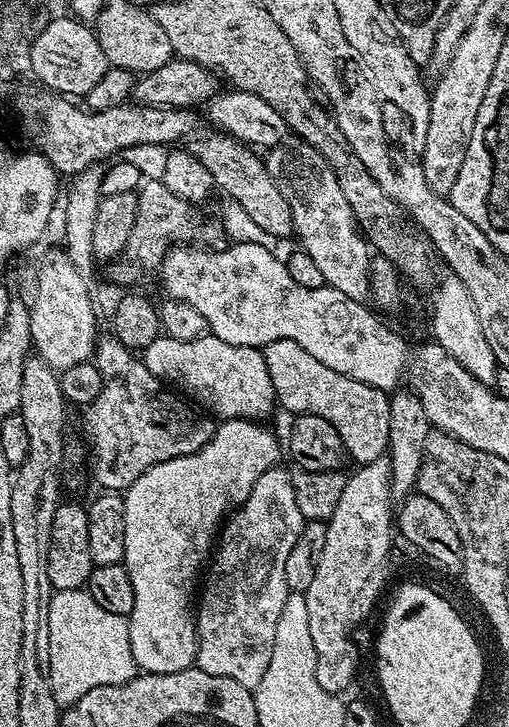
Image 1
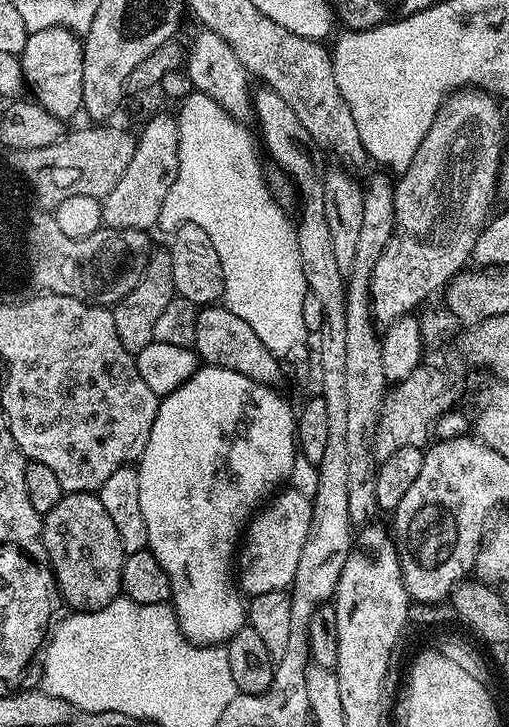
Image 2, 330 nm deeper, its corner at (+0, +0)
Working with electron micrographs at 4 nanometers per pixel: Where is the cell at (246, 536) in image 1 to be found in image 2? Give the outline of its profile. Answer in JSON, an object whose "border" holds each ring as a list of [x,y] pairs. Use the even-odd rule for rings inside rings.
{"border":[[[300,492],[275,493],[247,521],[242,533],[242,543],[238,548],[238,587],[249,597],[267,592],[278,592],[291,585],[298,570],[298,558],[302,558],[302,546],[312,525],[312,502]]]}

